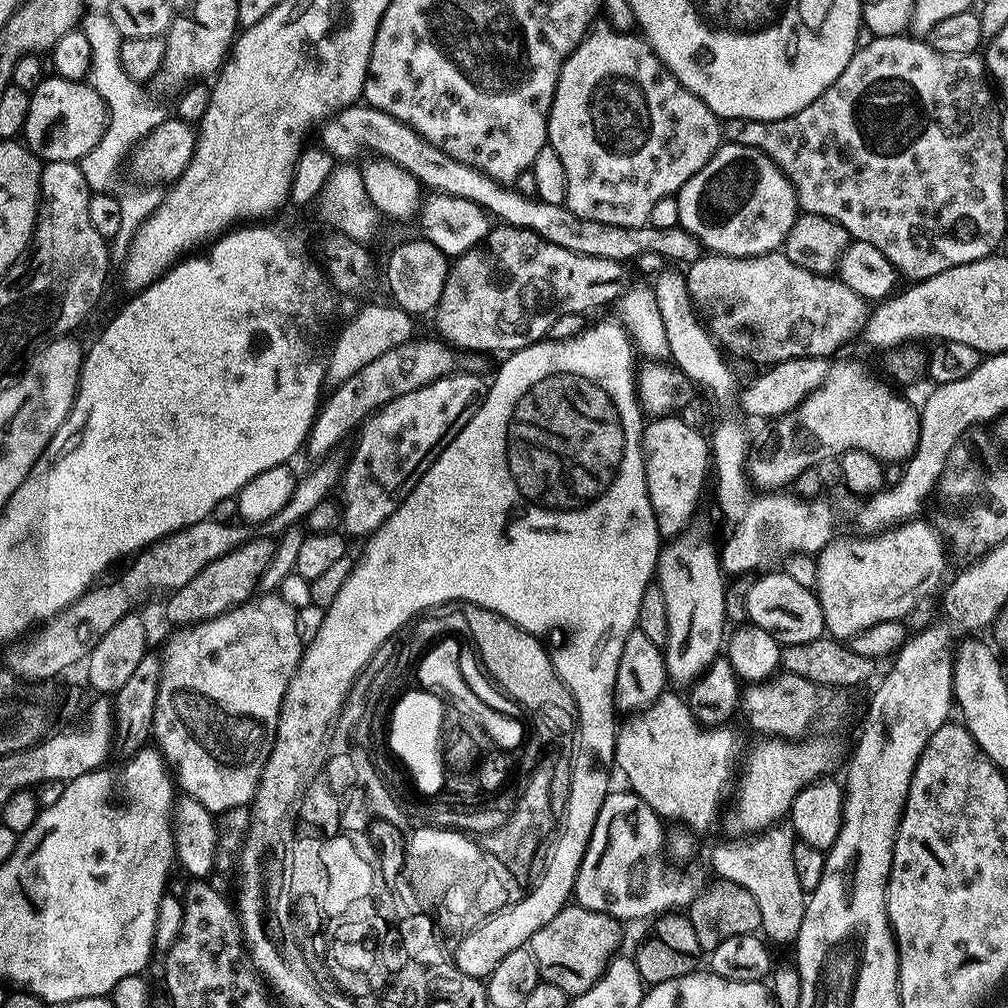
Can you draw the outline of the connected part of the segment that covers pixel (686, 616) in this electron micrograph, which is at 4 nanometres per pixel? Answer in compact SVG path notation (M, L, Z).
M689 526L680 535L671 537L661 547L656 563L655 579L662 590L662 598L666 598L666 614L670 622L668 642L662 651L668 678L673 685L694 685L718 659L726 644L726 573L722 567L722 556L711 534L696 527Z

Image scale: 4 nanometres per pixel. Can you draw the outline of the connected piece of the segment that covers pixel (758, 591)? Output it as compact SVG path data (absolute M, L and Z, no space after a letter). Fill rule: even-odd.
M782 570L768 572L765 576L756 576L746 594L748 620L756 624L766 634L770 634L781 646L814 642L825 635L824 615L820 599L815 591L787 576Z

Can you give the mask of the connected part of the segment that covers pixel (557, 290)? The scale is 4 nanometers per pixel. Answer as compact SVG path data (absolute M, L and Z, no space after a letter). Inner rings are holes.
M497 223L489 227L483 244L477 244L451 261L448 277L442 286L442 298L434 313L436 328L441 332L437 333L453 348L472 354L517 352L519 348L545 339L562 314L588 314L591 308L600 308L612 299L615 301L626 284L624 268L625 265L618 260L583 256L562 246L554 246L554 242L529 228Z

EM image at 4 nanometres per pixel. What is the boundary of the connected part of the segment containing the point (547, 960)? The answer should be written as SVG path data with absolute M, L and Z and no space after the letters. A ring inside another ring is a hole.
M569 903L542 930L532 935L530 947L534 954L534 962L538 962L541 981L558 986L568 997L581 996L590 986L599 982L600 975L611 962L612 957L621 951L621 921L610 914L602 914L598 910L586 910L578 903Z

